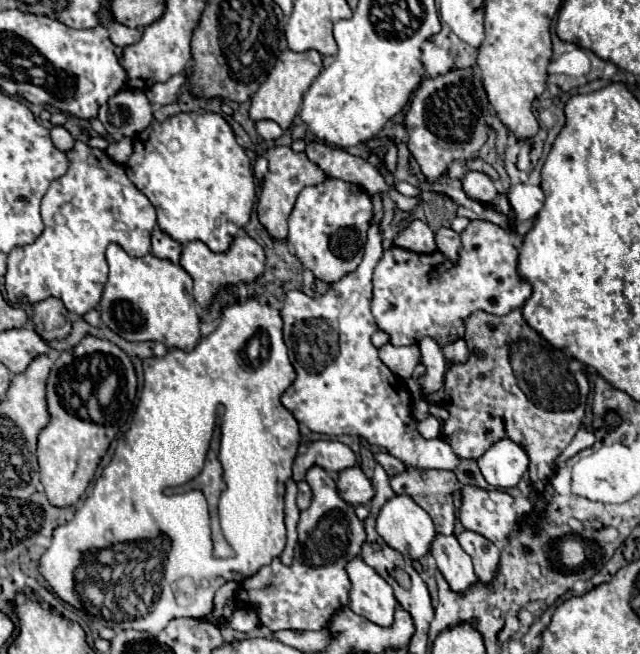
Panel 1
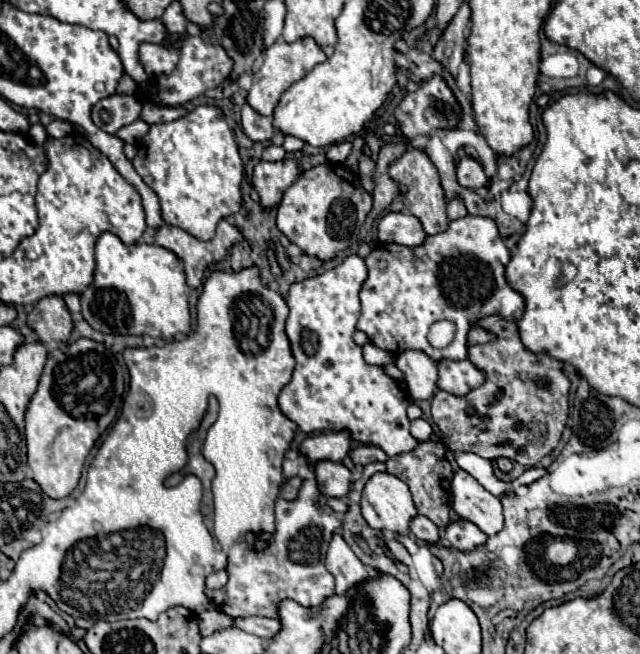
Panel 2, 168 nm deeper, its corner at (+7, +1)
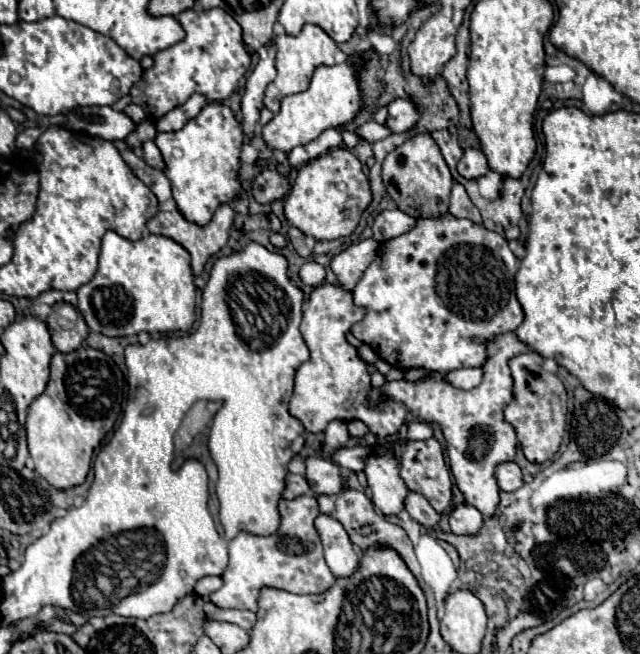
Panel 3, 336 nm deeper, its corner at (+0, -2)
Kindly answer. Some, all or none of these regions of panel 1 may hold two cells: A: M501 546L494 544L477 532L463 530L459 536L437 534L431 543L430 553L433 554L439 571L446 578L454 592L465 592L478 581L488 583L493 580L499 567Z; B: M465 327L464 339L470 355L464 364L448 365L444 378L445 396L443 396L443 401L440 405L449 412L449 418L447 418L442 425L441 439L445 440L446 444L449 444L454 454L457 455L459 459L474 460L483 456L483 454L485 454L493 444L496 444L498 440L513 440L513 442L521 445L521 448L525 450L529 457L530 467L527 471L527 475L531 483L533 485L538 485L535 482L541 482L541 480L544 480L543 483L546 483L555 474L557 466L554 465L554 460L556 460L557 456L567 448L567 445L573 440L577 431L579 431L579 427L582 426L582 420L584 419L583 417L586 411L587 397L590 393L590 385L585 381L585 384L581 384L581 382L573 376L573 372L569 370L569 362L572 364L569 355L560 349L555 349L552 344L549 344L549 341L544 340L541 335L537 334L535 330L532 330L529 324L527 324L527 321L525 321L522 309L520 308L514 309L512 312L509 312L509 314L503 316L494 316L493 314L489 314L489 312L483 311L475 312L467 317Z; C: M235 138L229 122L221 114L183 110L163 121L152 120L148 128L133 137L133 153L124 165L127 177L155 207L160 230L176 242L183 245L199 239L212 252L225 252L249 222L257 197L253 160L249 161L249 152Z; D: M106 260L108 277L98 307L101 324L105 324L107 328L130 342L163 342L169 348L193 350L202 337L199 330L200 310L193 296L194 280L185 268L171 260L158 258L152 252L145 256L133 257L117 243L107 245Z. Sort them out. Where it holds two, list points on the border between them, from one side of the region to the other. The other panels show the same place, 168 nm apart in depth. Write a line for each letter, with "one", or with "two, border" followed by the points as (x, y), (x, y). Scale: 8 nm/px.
A: two, border (456, 536), (460, 547), (469, 556), (478, 580)
B: one
C: one
D: one

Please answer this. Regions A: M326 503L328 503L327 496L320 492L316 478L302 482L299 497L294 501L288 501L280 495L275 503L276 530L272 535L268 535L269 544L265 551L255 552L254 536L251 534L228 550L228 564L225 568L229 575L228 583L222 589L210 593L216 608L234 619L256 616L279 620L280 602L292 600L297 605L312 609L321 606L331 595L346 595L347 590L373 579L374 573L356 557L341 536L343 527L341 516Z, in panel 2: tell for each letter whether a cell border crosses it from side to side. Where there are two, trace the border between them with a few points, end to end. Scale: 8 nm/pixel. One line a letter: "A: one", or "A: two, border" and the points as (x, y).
A: two, border (339, 533), (337, 531), (332, 536), (324, 558), (325, 568), (334, 579), (335, 593)

